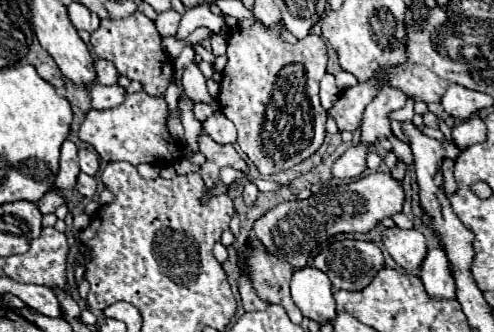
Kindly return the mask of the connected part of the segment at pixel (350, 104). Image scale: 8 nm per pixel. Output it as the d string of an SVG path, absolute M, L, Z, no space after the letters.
M376 81L358 83L342 93L342 97L328 109L328 117L332 117L340 131L356 131L364 113L364 107L376 95Z

